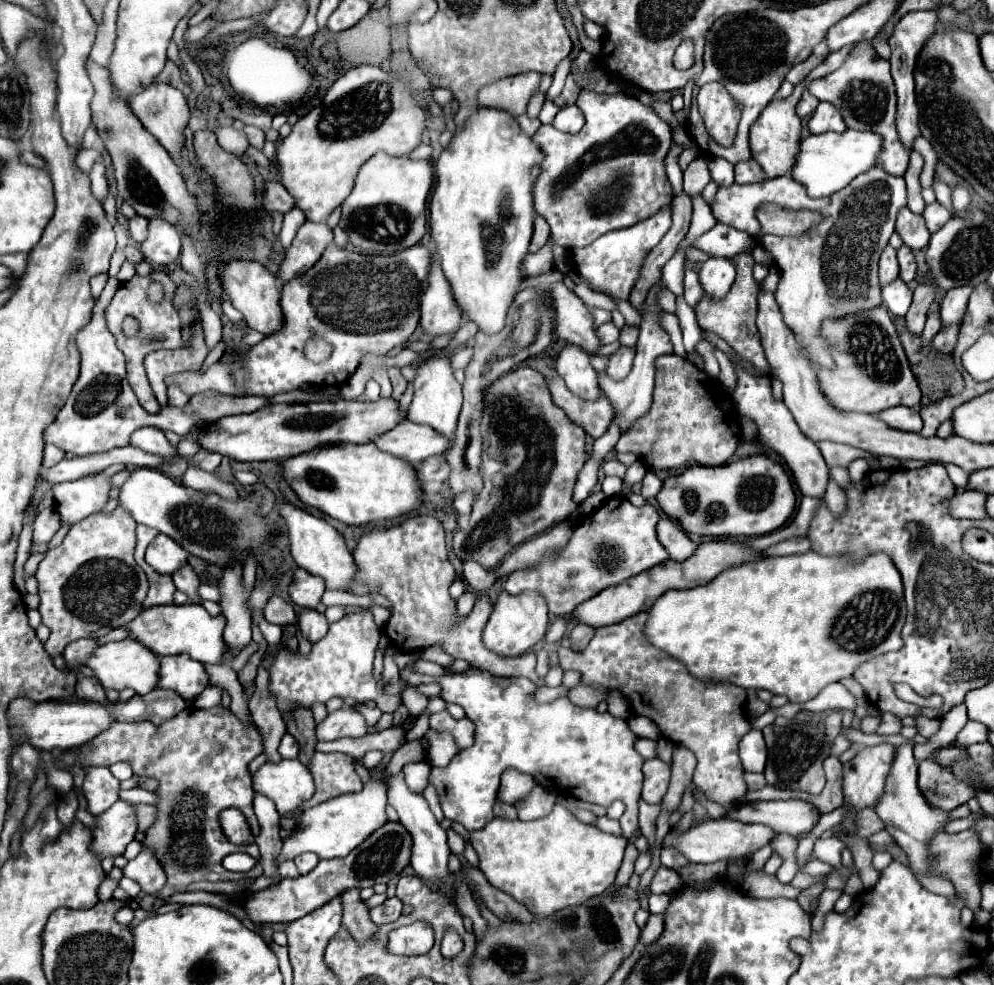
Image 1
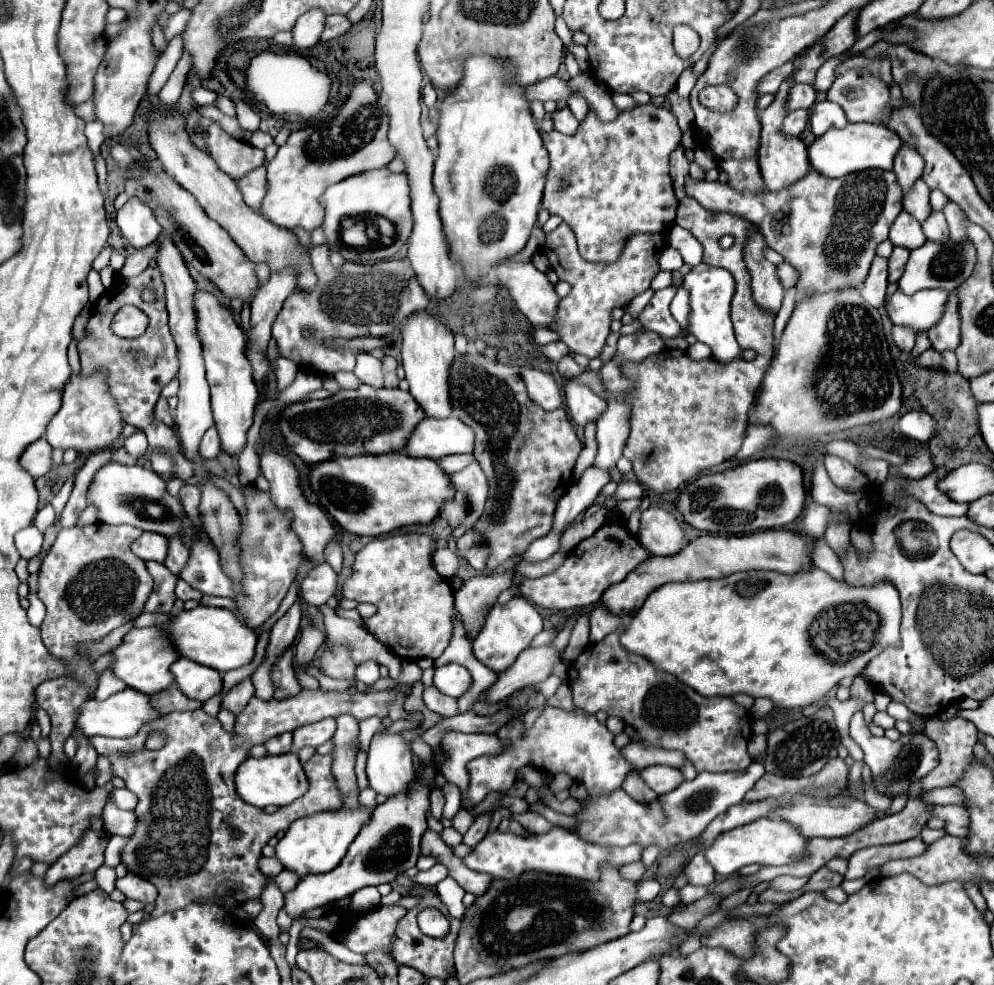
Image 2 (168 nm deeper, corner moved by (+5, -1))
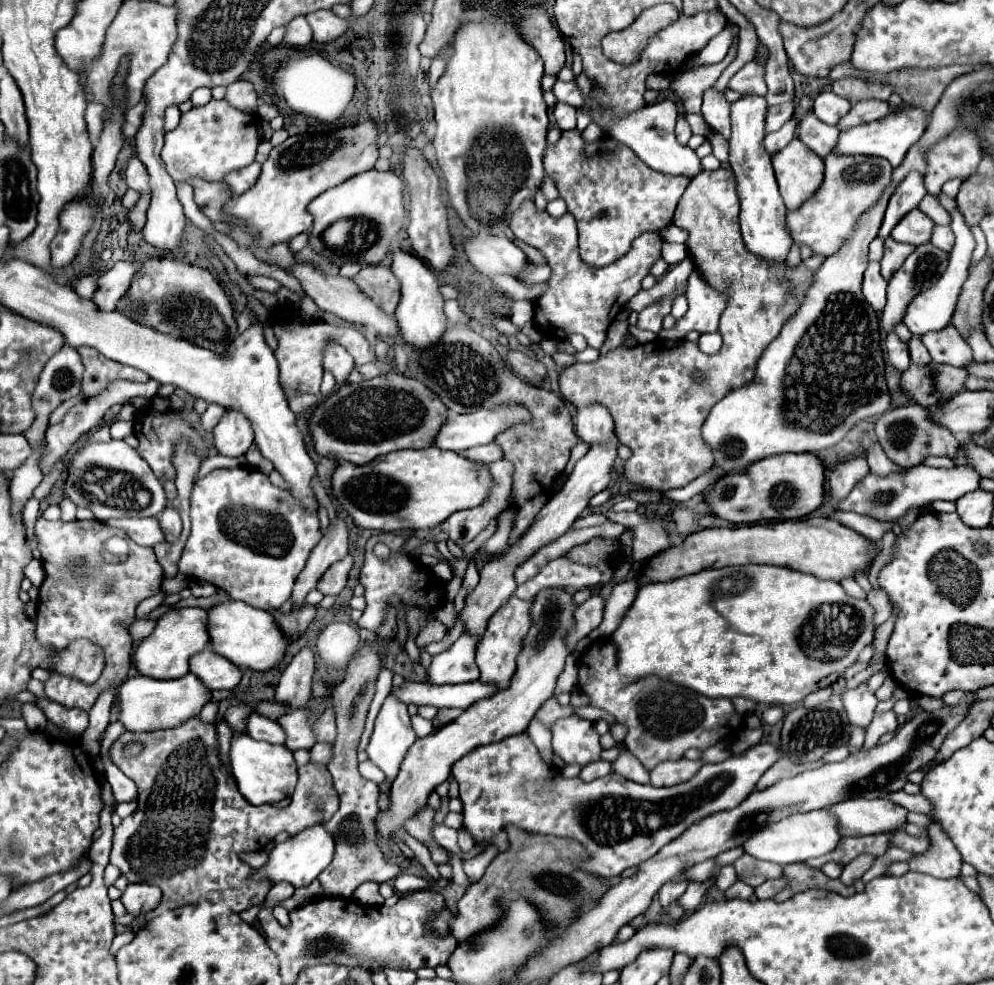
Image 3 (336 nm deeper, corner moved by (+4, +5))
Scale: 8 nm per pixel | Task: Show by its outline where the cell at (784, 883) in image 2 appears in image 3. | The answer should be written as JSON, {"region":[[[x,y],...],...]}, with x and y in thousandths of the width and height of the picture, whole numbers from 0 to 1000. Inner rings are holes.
{"region":[[[786,890],[784,892],[774,892],[768,898],[760,901],[760,909],[762,909],[762,913],[778,913],[780,907],[786,905],[788,901],[790,901],[790,892],[786,892]]]}

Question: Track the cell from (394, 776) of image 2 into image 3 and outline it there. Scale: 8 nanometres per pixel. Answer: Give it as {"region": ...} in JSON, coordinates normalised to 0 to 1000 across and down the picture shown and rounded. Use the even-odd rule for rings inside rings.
{"region":[[[391,706],[377,730],[377,742],[369,758],[371,771],[389,787],[389,791],[397,791],[401,777],[418,750],[409,716]]]}

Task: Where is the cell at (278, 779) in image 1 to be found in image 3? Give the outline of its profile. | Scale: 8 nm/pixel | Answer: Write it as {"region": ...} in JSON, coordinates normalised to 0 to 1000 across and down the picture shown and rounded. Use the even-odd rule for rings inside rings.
{"region":[[[234,746],[230,762],[234,787],[240,799],[240,805],[255,817],[277,815],[295,807],[299,797],[299,777],[295,764],[287,756],[273,756],[269,752],[257,752],[251,746]]]}

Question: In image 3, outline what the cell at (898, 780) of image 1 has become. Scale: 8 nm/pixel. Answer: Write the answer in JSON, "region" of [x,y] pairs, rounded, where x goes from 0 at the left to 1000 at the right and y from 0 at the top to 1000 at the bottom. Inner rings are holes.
{"region":[[[866,693],[862,699],[848,704],[848,714],[850,714],[856,736],[872,740],[872,736],[876,734],[876,728],[880,724],[880,716],[884,712],[882,712],[880,704],[872,697],[872,693]]]}

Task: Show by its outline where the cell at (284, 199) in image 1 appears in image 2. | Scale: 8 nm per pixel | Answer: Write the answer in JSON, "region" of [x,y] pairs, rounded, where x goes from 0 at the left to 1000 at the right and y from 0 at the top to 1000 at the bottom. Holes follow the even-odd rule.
{"region":[[[260,170],[252,176],[247,176],[243,182],[239,182],[239,190],[245,198],[245,204],[262,216],[264,212],[264,204],[266,198],[270,196],[270,188],[268,188],[268,170]]]}

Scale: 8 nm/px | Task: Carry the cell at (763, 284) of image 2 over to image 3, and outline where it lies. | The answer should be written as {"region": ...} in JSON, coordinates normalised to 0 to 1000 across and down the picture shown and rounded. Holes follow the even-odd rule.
{"region":[[[749,94],[743,103],[735,105],[735,141],[733,141],[733,165],[741,182],[741,196],[745,202],[745,237],[747,245],[764,261],[770,261],[778,267],[788,267],[794,251],[796,241],[792,237],[790,224],[790,206],[784,198],[776,159],[766,149],[770,139],[770,115],[772,103],[760,94]]]}

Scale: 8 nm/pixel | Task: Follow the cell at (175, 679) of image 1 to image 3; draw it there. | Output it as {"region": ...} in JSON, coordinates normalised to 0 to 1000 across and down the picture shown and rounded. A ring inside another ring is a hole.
{"region":[[[206,659],[190,671],[192,683],[196,683],[208,697],[214,699],[236,699],[244,687],[242,679],[230,669]]]}

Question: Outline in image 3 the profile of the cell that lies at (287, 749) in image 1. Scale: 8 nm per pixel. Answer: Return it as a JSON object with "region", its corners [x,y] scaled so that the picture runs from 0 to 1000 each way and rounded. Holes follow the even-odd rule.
{"region":[[[253,722],[248,732],[246,732],[246,742],[251,748],[261,750],[261,752],[271,752],[271,754],[287,754],[287,744],[283,738],[279,738],[277,732],[269,730],[267,726],[261,726],[259,722]]]}

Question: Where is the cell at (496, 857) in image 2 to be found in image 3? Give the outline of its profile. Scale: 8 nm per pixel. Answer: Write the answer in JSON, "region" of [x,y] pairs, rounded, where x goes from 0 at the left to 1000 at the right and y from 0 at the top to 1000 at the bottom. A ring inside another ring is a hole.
{"region":[[[490,860],[486,866],[478,868],[476,872],[470,872],[466,876],[466,882],[468,882],[468,888],[470,892],[476,896],[476,894],[482,894],[490,882],[490,878],[496,874],[496,870],[502,866],[500,860]]]}

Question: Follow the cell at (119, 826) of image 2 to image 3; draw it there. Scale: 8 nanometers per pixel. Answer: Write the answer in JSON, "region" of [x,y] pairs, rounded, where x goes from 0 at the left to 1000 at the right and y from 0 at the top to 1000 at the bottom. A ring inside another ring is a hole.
{"region":[[[110,764],[104,766],[104,777],[106,777],[106,789],[108,789],[108,793],[110,793],[112,799],[114,799],[114,805],[116,805],[118,815],[122,815],[122,813],[134,813],[134,811],[138,809],[138,799],[136,799],[136,795],[134,795],[128,787],[124,787],[124,783],[110,771]]]}

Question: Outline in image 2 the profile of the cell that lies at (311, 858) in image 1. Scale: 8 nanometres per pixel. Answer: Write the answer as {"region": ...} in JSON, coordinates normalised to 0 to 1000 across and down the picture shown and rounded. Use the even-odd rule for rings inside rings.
{"region":[[[286,882],[282,888],[278,888],[278,898],[284,903],[284,907],[288,907],[288,905],[296,903],[300,894],[302,894],[300,886],[296,886],[296,884],[290,884],[290,882]]]}

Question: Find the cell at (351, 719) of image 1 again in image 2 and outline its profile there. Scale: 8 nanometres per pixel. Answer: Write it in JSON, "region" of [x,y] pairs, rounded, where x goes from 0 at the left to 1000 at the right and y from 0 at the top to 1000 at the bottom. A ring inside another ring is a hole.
{"region":[[[324,730],[320,734],[314,734],[314,736],[306,736],[302,740],[298,740],[294,746],[296,746],[296,754],[294,754],[294,762],[300,762],[304,760],[306,756],[312,756],[312,758],[320,758],[324,754],[328,754],[330,750],[334,750],[338,742],[338,730]]]}

